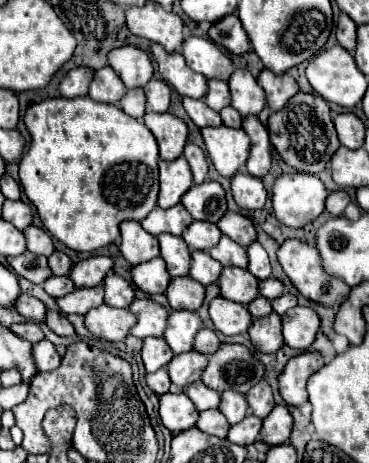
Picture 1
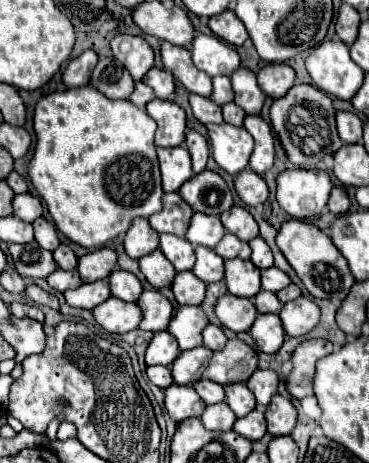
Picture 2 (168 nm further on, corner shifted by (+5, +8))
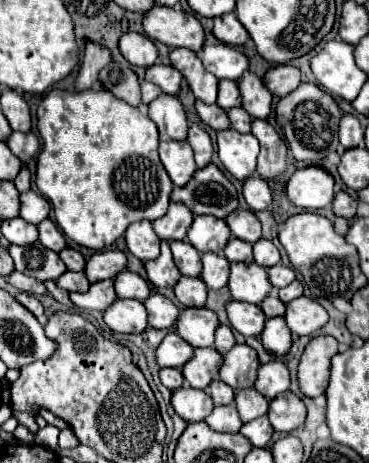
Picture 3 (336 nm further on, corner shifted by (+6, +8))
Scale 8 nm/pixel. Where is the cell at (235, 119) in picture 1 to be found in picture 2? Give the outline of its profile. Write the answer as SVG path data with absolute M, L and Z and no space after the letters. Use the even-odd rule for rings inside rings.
M229 102L229 104L225 104L225 106L223 106L223 118L225 118L225 122L227 122L227 124L233 124L233 126L243 126L245 112L243 112L237 104Z

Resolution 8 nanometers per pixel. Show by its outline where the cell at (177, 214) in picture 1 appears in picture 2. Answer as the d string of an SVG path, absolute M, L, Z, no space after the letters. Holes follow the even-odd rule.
M171 192L163 196L163 210L153 214L149 218L149 224L159 234L167 232L175 236L185 236L191 216L193 216L191 206L177 192Z

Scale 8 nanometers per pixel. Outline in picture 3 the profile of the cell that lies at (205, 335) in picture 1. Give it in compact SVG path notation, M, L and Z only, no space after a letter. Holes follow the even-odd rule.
M218 326L216 328L216 334L214 334L214 348L220 352L220 354L226 354L234 344L234 336L232 336L232 330L228 326Z

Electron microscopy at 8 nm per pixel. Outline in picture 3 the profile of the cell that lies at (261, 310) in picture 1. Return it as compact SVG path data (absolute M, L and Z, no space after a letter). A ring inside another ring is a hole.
M270 294L268 298L264 298L262 304L260 304L260 308L262 308L262 312L266 314L266 318L284 316L284 304L282 304L282 300L278 300L276 294Z

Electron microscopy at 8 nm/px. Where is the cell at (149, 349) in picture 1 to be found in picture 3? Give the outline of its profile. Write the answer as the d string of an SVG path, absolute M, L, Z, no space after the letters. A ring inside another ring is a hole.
M176 332L166 334L166 338L160 342L158 350L156 350L156 362L158 366L170 366L170 368L182 368L188 360L190 354L194 352L194 348L190 348L190 344L186 344Z

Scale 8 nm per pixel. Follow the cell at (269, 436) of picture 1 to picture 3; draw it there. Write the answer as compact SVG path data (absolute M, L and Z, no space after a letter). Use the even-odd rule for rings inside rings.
M282 392L274 400L270 400L268 418L270 418L270 424L272 424L274 430L278 430L278 432L292 432L306 418L304 402L296 394L292 394L292 392Z

